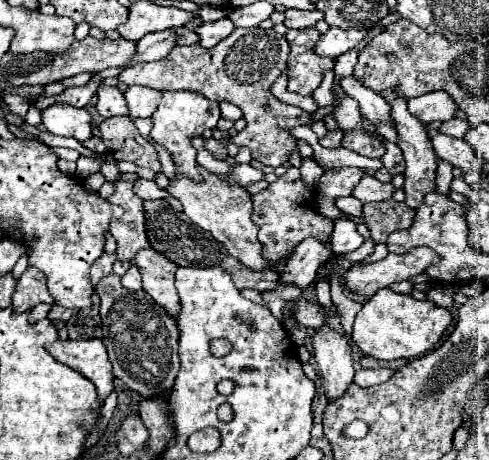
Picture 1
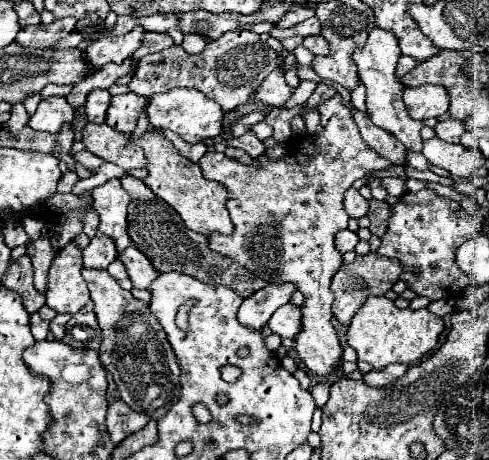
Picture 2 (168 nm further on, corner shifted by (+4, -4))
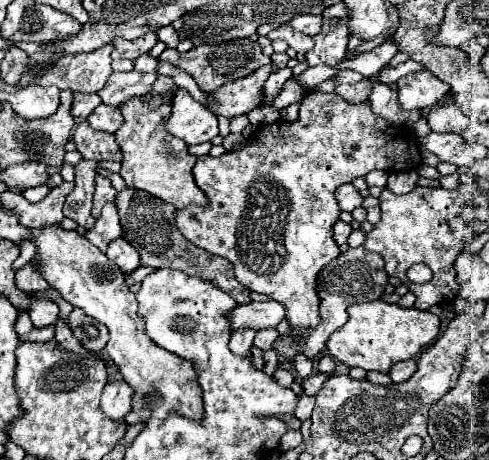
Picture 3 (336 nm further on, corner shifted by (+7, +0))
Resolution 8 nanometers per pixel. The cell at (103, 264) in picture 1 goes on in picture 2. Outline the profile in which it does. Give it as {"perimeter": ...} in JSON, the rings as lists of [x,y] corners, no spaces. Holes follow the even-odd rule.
{"perimeter":[[[100,232],[90,240],[90,244],[82,252],[84,252],[84,268],[106,270],[108,264],[112,264],[116,260],[114,242]]]}

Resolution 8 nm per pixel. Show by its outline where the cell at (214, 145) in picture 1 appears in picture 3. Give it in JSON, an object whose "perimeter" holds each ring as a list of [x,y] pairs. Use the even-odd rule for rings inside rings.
{"perimeter":[[[313,90],[313,92],[307,92],[305,98],[301,100],[301,110],[299,110],[299,118],[295,122],[273,122],[273,124],[267,124],[263,128],[259,128],[253,138],[241,148],[241,150],[231,150],[231,152],[225,152],[223,156],[219,158],[213,158],[213,156],[201,156],[193,168],[193,176],[195,176],[195,184],[205,192],[209,204],[207,206],[187,206],[185,210],[177,210],[175,212],[175,224],[179,228],[179,232],[189,238],[189,242],[193,242],[195,246],[211,252],[211,254],[217,254],[217,256],[223,256],[227,258],[233,266],[235,266],[235,276],[239,280],[241,286],[249,288],[251,292],[261,292],[277,302],[281,302],[285,306],[285,316],[289,320],[291,326],[295,328],[315,328],[319,324],[319,302],[317,302],[317,290],[315,290],[315,278],[317,274],[321,272],[321,268],[325,264],[329,264],[331,260],[335,260],[339,256],[339,246],[335,244],[333,240],[333,224],[339,220],[339,212],[341,208],[337,206],[337,200],[335,200],[335,190],[345,184],[345,182],[353,182],[355,178],[365,178],[371,170],[385,170],[385,172],[399,172],[399,170],[411,170],[411,168],[417,168],[421,164],[421,152],[419,152],[419,144],[417,144],[417,138],[415,138],[415,132],[409,128],[399,128],[399,126],[391,126],[387,120],[383,120],[381,116],[377,116],[373,110],[371,110],[371,104],[369,100],[367,102],[361,102],[361,104],[351,104],[347,100],[343,100],[339,94],[331,92],[319,92],[319,90]]]}

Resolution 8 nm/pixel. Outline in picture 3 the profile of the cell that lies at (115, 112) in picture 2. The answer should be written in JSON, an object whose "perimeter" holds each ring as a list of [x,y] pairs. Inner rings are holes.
{"perimeter":[[[99,104],[87,118],[87,124],[93,126],[95,130],[113,134],[121,124],[123,124],[123,116],[119,114],[119,110],[115,106],[107,106],[107,104]]]}

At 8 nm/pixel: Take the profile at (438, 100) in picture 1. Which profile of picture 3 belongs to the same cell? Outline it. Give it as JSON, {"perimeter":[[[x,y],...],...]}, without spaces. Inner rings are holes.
{"perimeter":[[[419,70],[397,80],[399,102],[405,110],[423,110],[433,106],[449,92],[449,84],[435,78],[429,70]]]}

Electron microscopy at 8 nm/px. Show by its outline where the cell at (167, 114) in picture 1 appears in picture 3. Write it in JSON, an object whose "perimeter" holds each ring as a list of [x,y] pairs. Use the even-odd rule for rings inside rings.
{"perimeter":[[[177,88],[173,96],[173,114],[167,120],[167,132],[191,144],[209,142],[219,134],[218,119],[207,106]]]}

